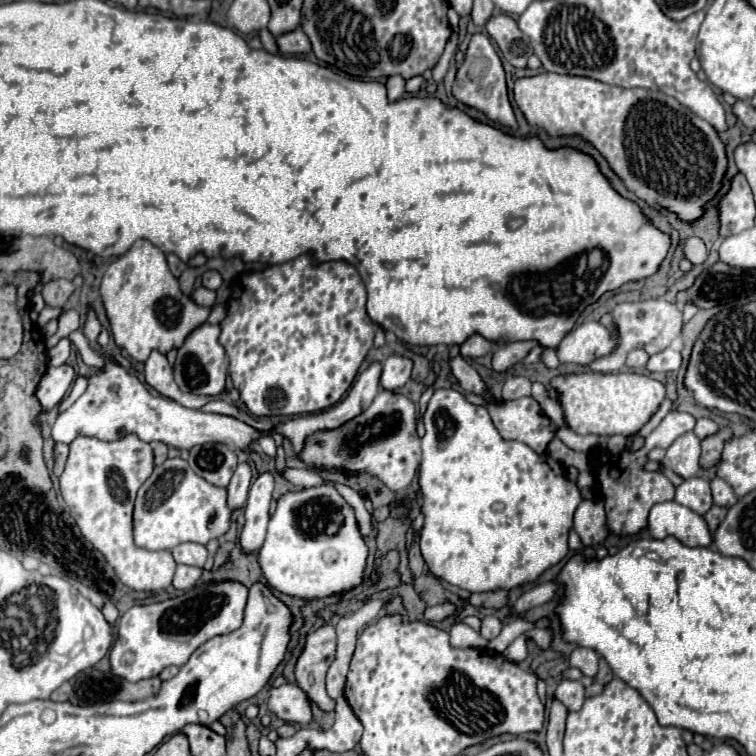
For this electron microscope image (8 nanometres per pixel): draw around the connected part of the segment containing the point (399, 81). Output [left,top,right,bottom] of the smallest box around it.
[386,75,406,101]

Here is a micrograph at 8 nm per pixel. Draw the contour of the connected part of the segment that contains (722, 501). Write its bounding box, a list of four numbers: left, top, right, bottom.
[710,477,738,507]

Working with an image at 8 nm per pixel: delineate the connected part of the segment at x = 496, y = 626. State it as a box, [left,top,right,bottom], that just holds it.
[480,615,502,639]

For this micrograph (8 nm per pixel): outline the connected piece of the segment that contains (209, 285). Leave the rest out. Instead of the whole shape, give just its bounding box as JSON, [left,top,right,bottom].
[202,271,222,289]

